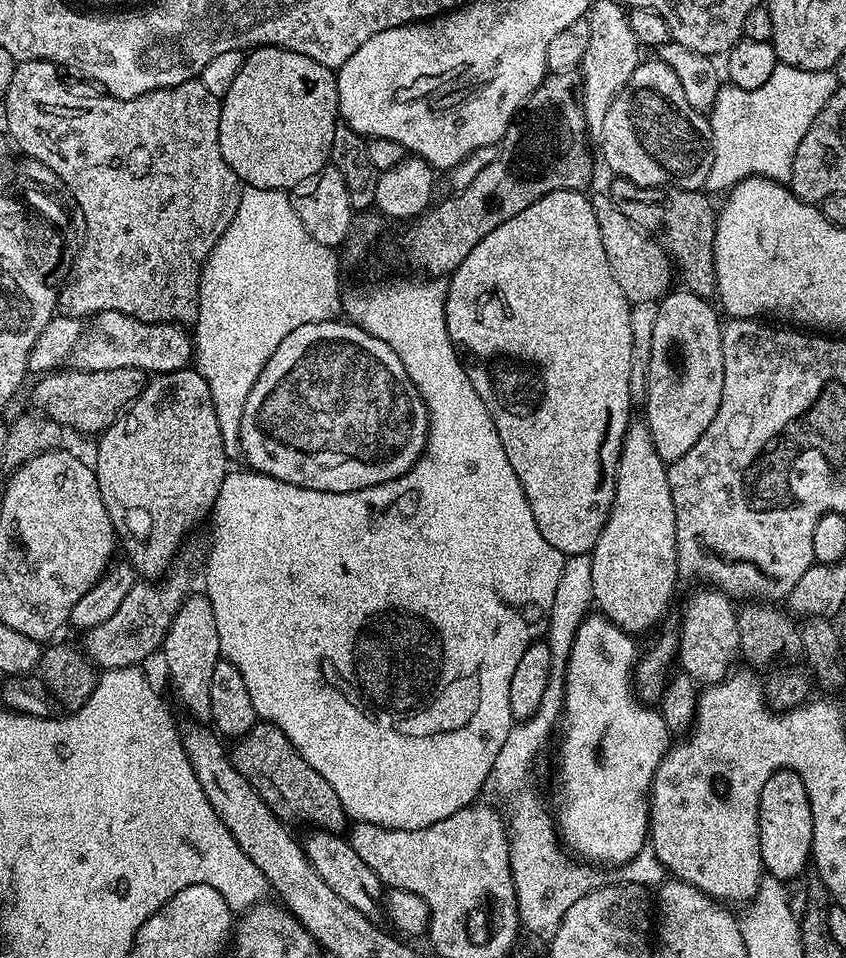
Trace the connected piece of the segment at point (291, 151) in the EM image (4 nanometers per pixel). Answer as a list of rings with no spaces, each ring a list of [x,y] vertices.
[[[253,48],[245,55],[242,70],[238,70],[234,82],[230,82],[230,90],[226,90],[220,100],[218,146],[222,146],[222,158],[226,158],[226,166],[234,170],[241,185],[291,190],[329,163],[339,114],[338,86],[333,69],[288,48]]]

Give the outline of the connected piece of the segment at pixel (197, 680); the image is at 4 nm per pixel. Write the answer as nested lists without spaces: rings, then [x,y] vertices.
[[[189,595],[178,610],[174,622],[164,639],[162,657],[168,667],[168,676],[172,679],[172,688],[180,699],[180,704],[196,716],[197,721],[204,722],[210,717],[210,678],[214,678],[214,666],[222,659],[218,642],[218,622],[214,618],[214,606],[207,595]]]

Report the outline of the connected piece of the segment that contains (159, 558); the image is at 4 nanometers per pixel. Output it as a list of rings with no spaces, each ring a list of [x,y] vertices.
[[[192,366],[153,375],[139,398],[129,404],[106,431],[99,433],[98,440],[100,445],[94,459],[98,490],[102,490],[102,502],[110,514],[122,550],[128,554],[127,561],[135,566],[141,577],[163,577],[181,555],[184,539],[204,519],[204,523],[209,519],[230,471],[222,430],[218,430],[214,398],[210,398],[206,378]]]

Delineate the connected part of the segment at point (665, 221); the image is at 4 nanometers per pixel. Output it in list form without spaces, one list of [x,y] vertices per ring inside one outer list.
[[[619,178],[611,181],[606,194],[626,214],[630,224],[649,234],[656,234],[660,228],[658,242],[668,253],[675,271],[685,289],[705,298],[716,296],[716,275],[714,274],[714,234],[716,233],[717,205],[707,200],[703,191],[691,192],[685,188],[643,188],[629,180]]]

